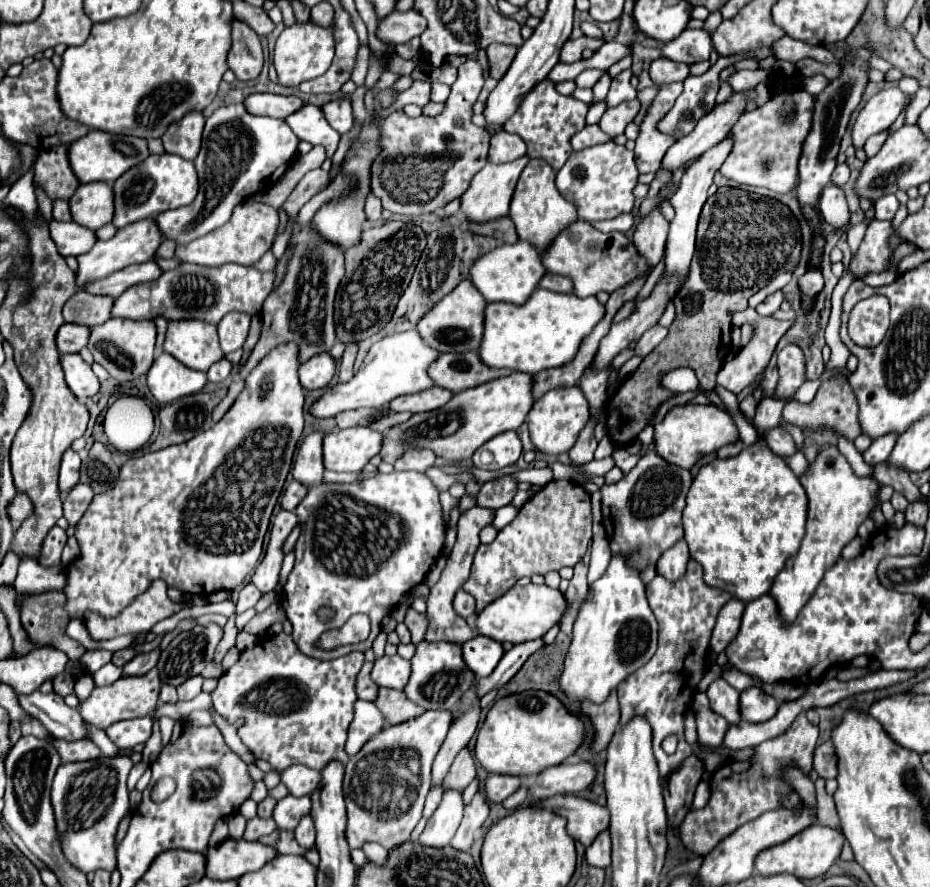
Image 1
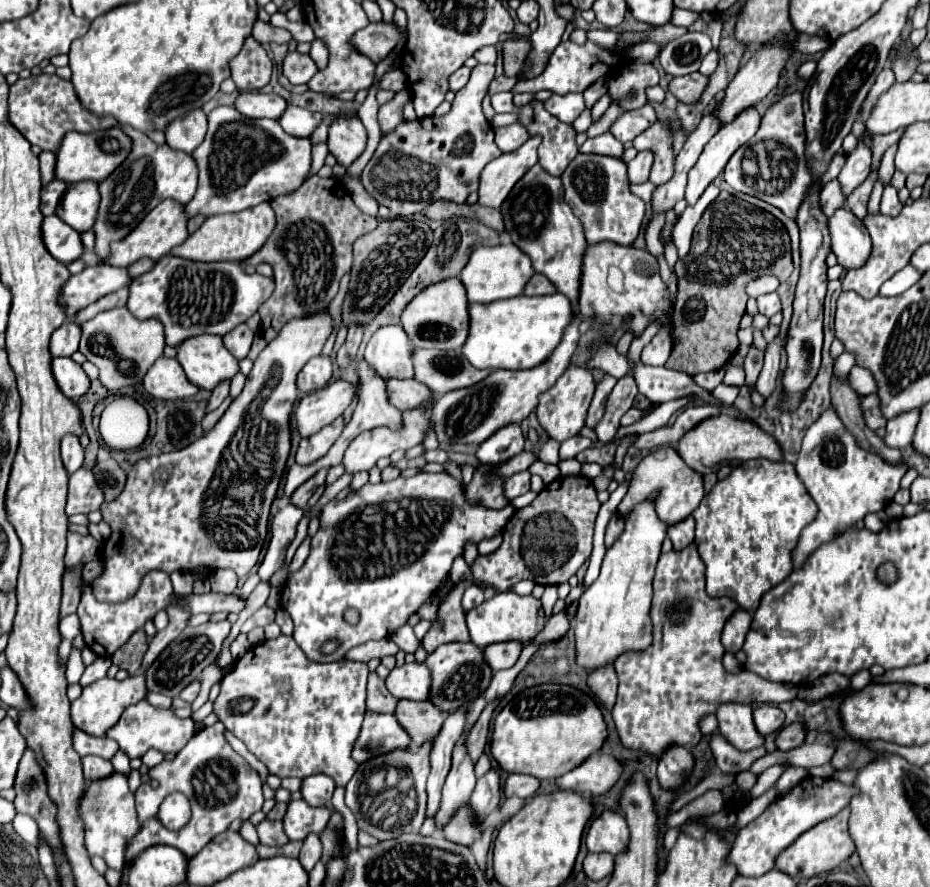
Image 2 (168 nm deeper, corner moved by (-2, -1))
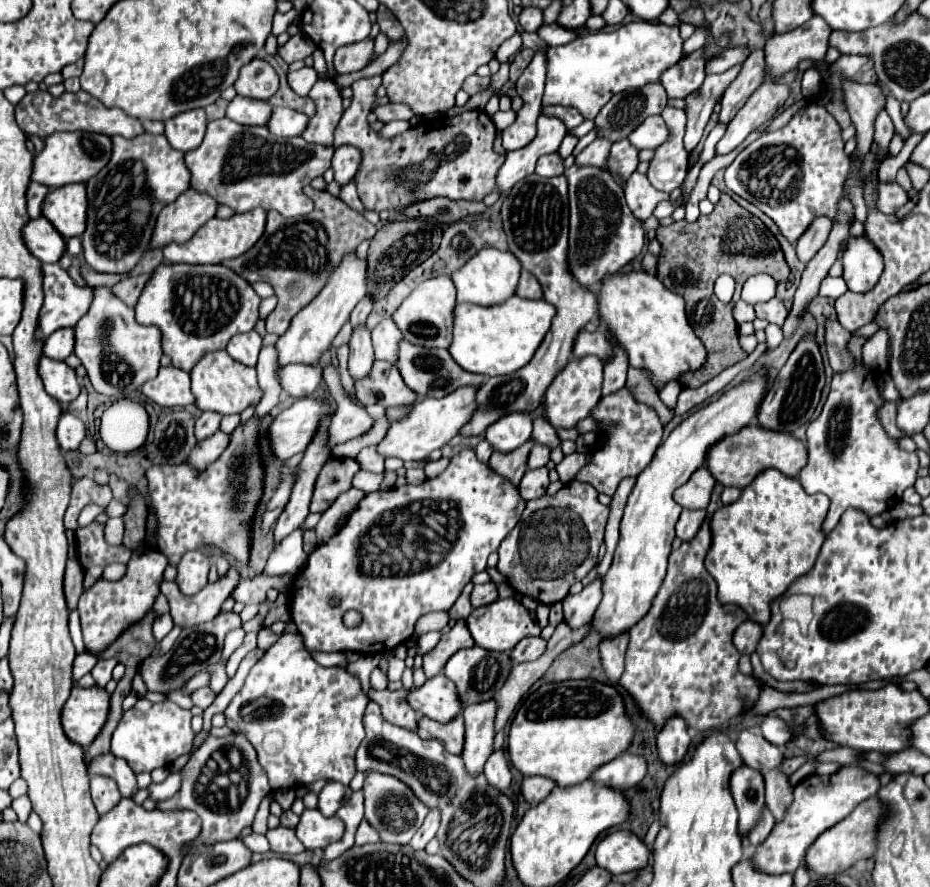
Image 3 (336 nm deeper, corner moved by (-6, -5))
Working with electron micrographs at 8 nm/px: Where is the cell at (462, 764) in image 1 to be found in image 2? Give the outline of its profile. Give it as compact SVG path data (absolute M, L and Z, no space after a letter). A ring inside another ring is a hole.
M499 699L483 709L481 717L477 719L475 727L471 729L471 733L469 733L469 737L467 737L467 753L469 753L469 757L471 757L473 763L477 763L479 757L483 755L483 751L485 751L485 743L487 743L487 735L489 735L491 713L493 713L493 709L497 707L497 703L499 703Z

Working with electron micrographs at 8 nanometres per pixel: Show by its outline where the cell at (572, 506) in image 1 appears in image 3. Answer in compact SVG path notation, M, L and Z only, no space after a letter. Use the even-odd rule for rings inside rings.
M581 481L563 485L555 495L533 499L515 529L503 539L497 569L515 591L545 605L557 603L565 599L573 583L581 581L597 565L607 515L609 507L597 501L597 491Z

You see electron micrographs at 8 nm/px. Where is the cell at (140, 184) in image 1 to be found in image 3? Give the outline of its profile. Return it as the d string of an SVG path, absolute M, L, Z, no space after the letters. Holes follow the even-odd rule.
M119 135L111 137L113 153L109 163L91 177L87 187L87 227L81 235L83 257L87 265L99 273L127 275L145 255L151 241L151 227L155 225L157 215L167 203L173 203L185 189L189 189L189 169L185 167L183 153L173 149L165 135L139 135L137 139L121 139Z

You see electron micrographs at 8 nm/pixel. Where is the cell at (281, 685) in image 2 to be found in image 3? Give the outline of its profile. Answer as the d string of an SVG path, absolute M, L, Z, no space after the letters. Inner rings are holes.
M287 633L275 645L271 645L267 653L251 667L245 685L227 705L225 717L227 727L233 733L243 733L249 743L253 743L259 755L259 763L269 777L271 789L295 789L301 785L311 785L317 779L329 779L349 785L357 771L355 751L365 739L363 713L367 703L369 697L365 697L365 693L361 691L359 679L355 675L349 675L347 669L339 667L321 667L305 649L301 635Z

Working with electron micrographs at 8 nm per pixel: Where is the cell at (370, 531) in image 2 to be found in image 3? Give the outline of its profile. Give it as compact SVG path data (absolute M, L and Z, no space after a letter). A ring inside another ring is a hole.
M461 449L441 475L425 479L421 485L403 485L365 495L335 537L317 545L289 587L293 623L297 625L305 647L309 651L327 653L357 651L373 655L393 651L399 643L413 637L415 623L421 615L429 611L449 611L455 605L463 587L475 573L487 567L487 557L499 549L499 543L517 525L523 509L525 501L521 499L519 489L495 473L487 463L481 463L475 449ZM413 563L425 563L425 573ZM331 597L341 599L341 605L331 607ZM349 609L359 611L365 625L369 611L381 611L381 627L389 623L389 629L359 629L359 625L357 629L345 627L343 615Z

